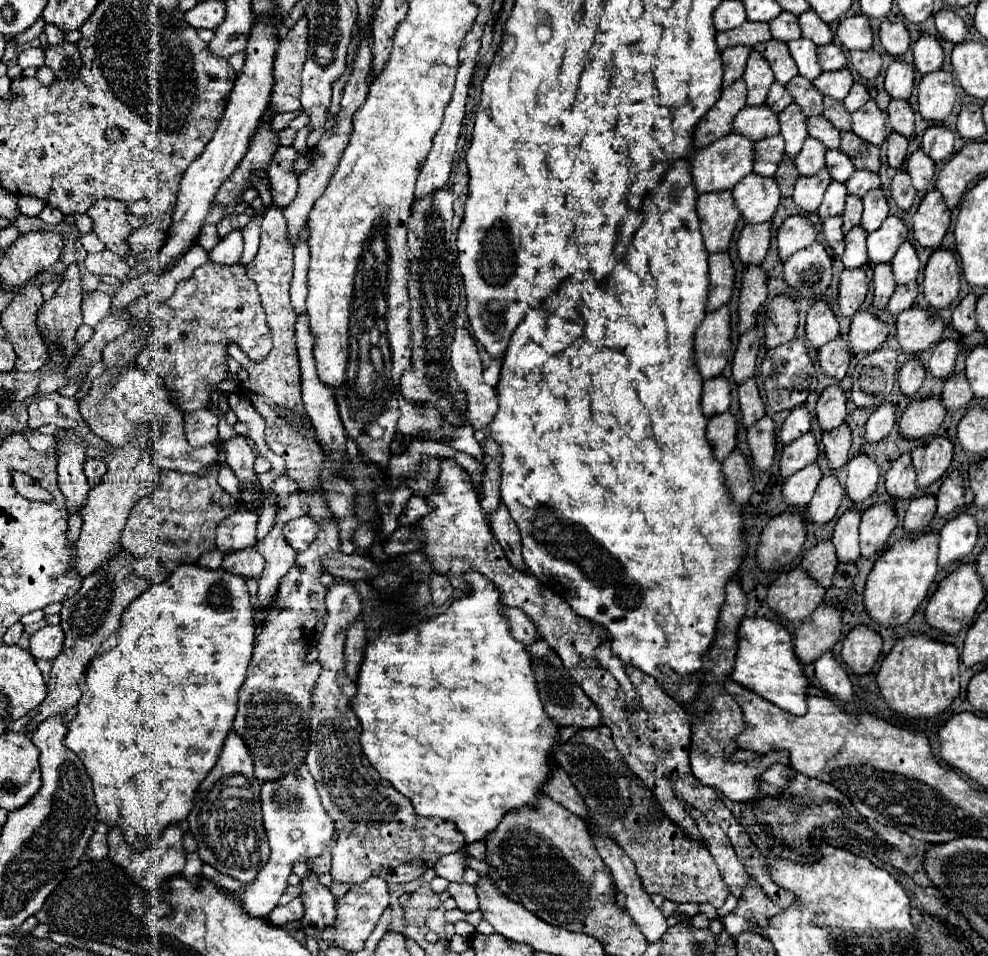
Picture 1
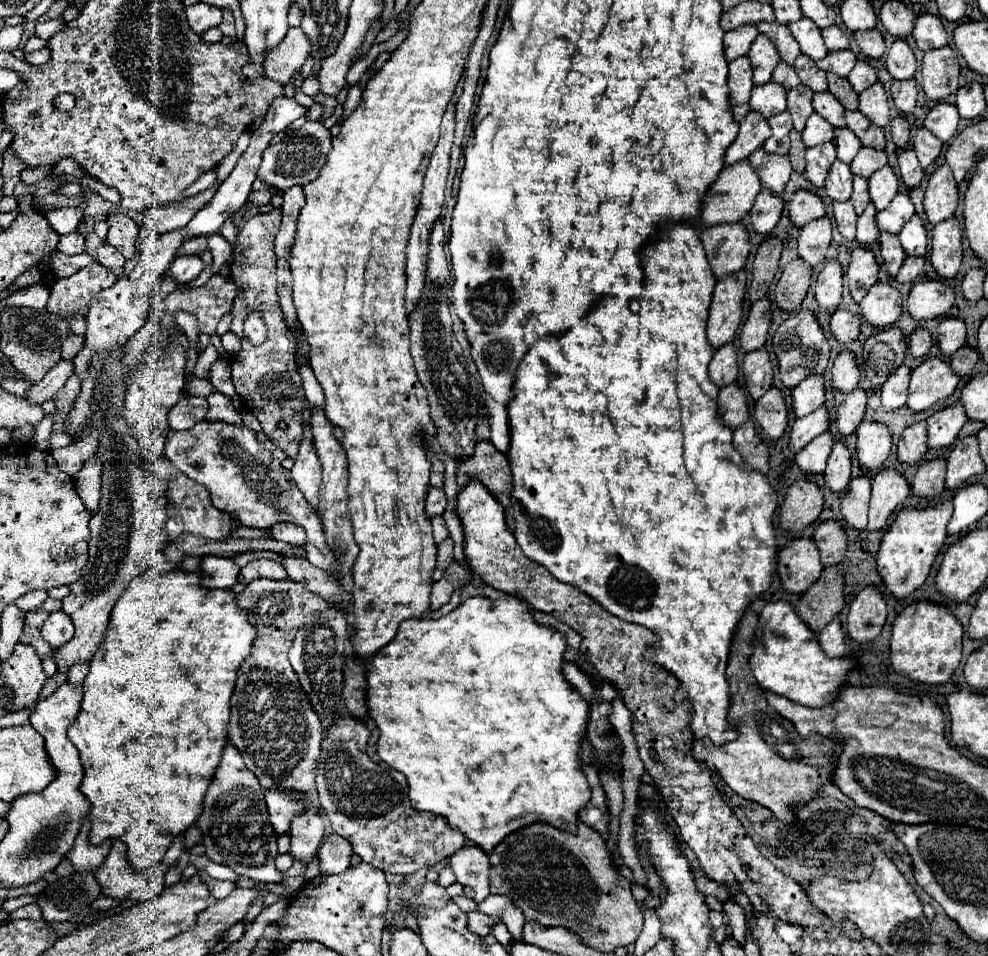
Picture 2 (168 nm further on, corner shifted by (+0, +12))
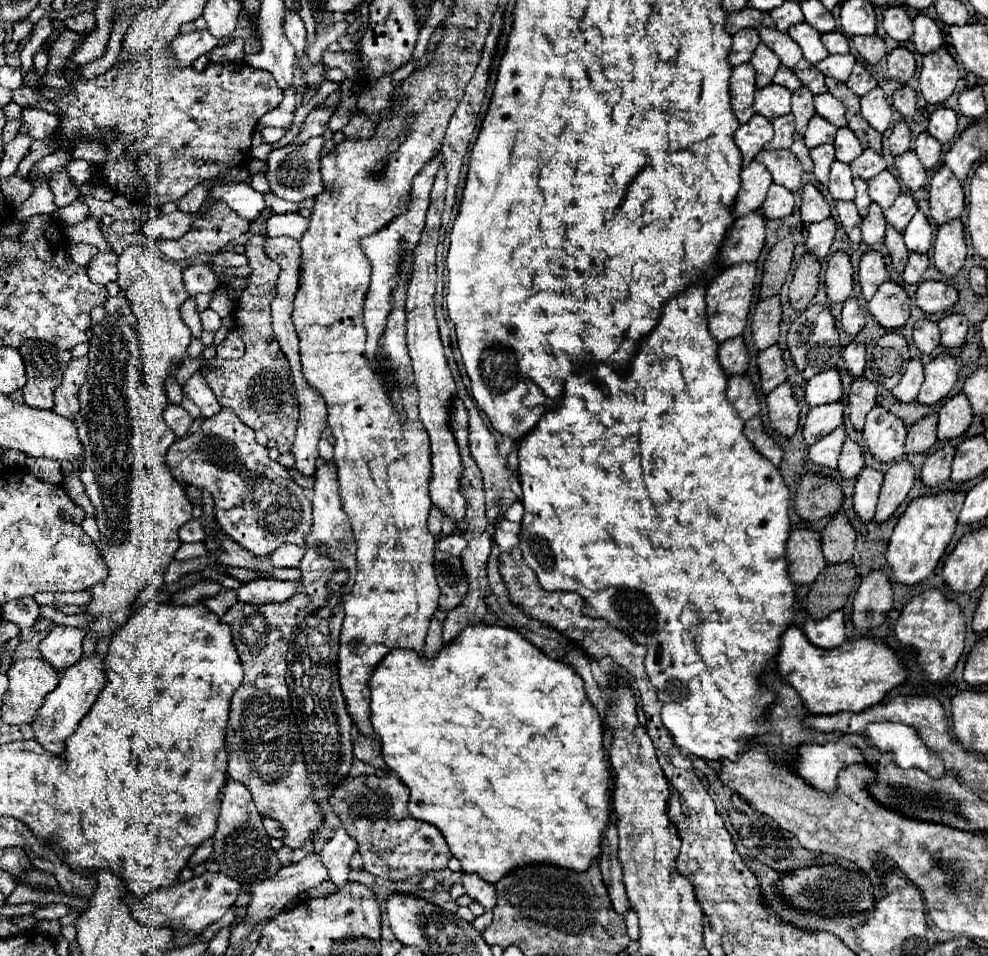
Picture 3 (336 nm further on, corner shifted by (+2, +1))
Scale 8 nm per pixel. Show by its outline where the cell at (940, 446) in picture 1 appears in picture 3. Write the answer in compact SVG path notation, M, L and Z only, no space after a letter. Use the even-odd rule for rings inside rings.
M962 394L950 398L938 410L938 440L948 442L966 434L972 424L972 408Z

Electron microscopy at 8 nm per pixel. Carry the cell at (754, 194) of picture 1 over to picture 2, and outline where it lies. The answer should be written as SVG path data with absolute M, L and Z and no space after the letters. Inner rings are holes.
M758 149L750 155L750 163L760 173L762 187L768 187L778 195L784 191L792 175L792 165L790 165L788 155L774 155L774 153L766 153Z

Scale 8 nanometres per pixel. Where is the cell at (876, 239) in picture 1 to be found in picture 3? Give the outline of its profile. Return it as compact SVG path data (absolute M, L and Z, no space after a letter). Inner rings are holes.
M900 194L900 196L896 198L894 206L884 212L884 218L886 218L886 222L888 222L890 226L894 226L898 232L902 232L902 230L908 226L908 222L912 220L912 216L916 214L916 210L918 210L918 208L916 208L914 198L908 196L908 194Z

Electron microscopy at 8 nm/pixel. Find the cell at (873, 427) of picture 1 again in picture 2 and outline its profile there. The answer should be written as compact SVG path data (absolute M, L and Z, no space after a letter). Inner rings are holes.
M902 365L882 385L882 405L884 405L884 409L894 411L894 409L900 409L900 407L906 405L910 373L912 373L912 369L908 365Z

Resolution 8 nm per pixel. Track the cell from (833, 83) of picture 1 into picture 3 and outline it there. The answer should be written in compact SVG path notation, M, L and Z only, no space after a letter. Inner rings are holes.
M846 54L846 56L828 56L824 58L822 62L816 64L816 68L824 74L824 76L832 76L836 78L838 82L846 82L852 74L852 68L854 68L854 56L852 54Z

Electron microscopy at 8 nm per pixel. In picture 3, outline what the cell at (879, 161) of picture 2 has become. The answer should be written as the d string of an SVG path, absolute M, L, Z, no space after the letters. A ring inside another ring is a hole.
M864 150L852 164L852 176L854 178L862 178L862 180L870 180L876 174L880 174L886 168L886 160L884 156L876 154L874 150Z

